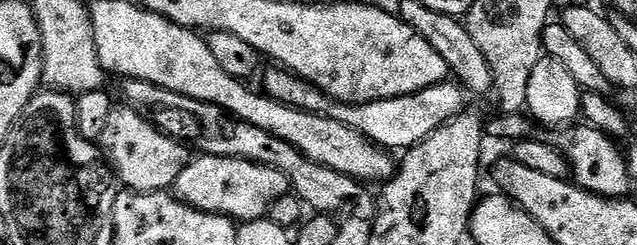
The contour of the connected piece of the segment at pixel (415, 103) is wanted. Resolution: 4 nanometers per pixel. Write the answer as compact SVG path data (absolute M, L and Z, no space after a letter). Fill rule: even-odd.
M279 65L269 66L269 71L263 72L263 94L292 107L309 111L315 115L324 115L328 119L338 121L366 137L377 147L383 147L389 153L403 153L410 147L417 147L426 141L438 129L442 129L451 119L457 119L465 114L464 99L466 92L459 83L445 81L438 85L430 85L426 89L414 92L413 95L403 95L393 99L379 99L370 103L340 103L332 99L322 89L318 89L310 81L295 75Z

